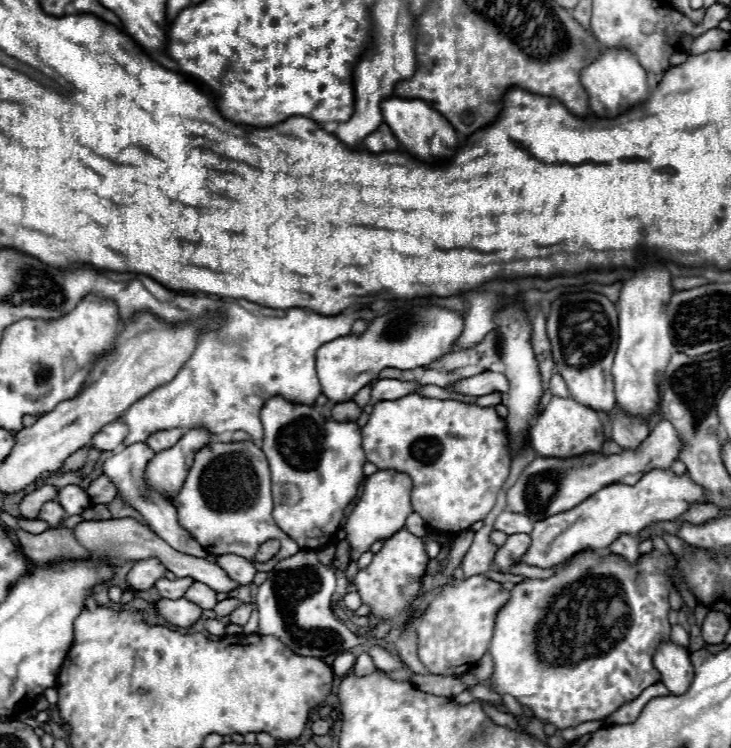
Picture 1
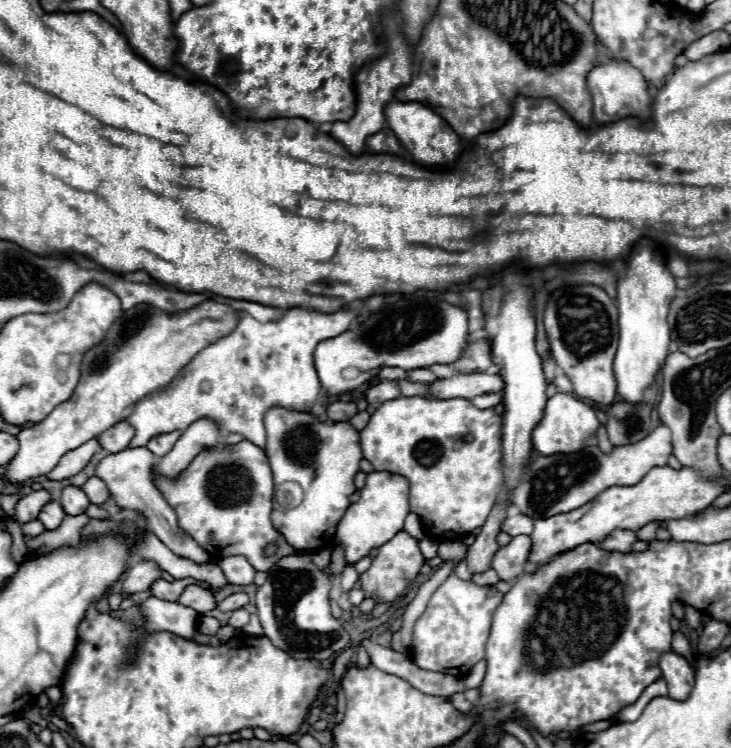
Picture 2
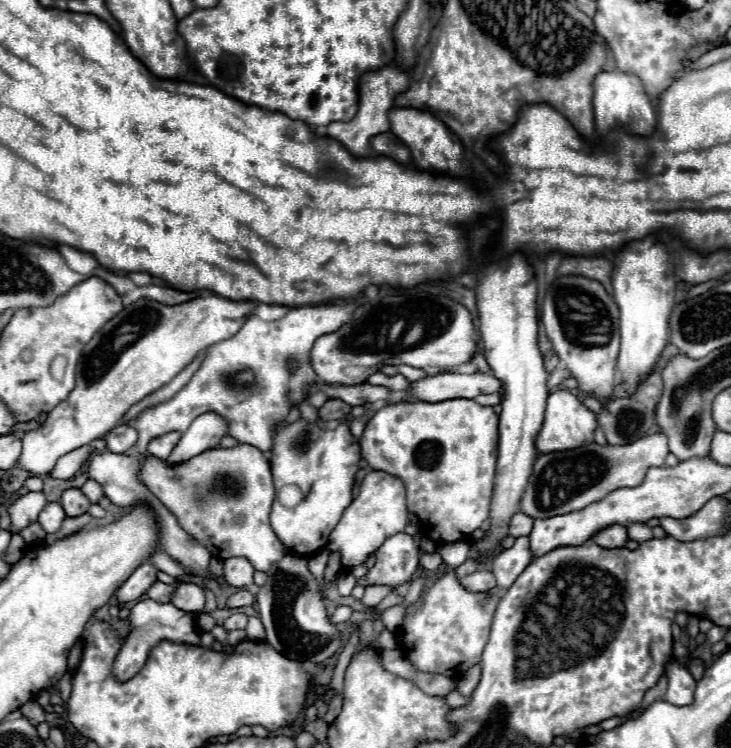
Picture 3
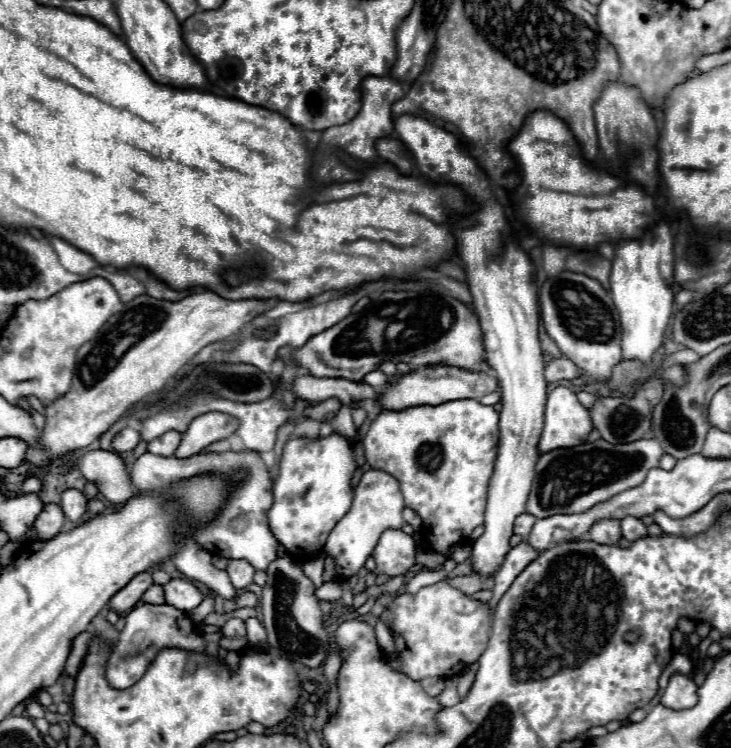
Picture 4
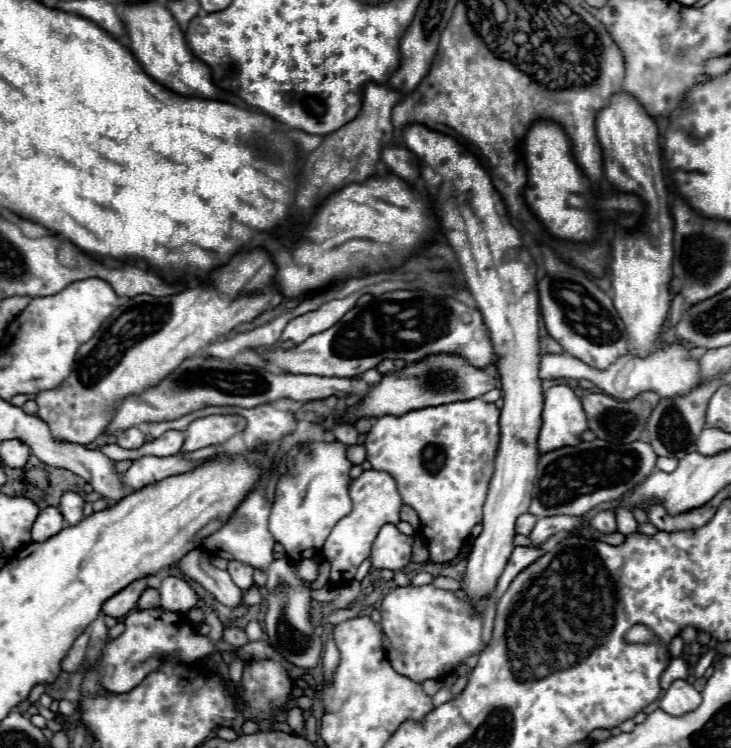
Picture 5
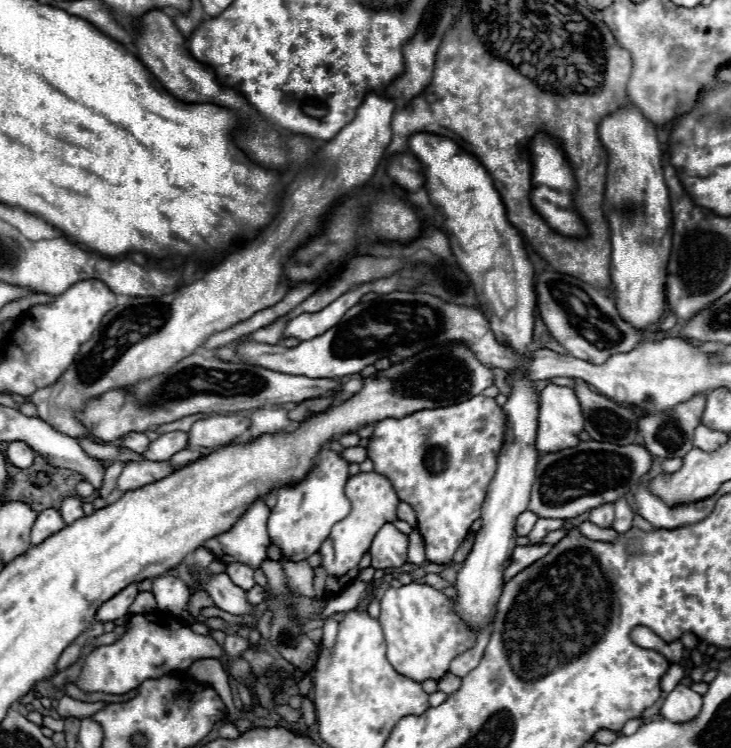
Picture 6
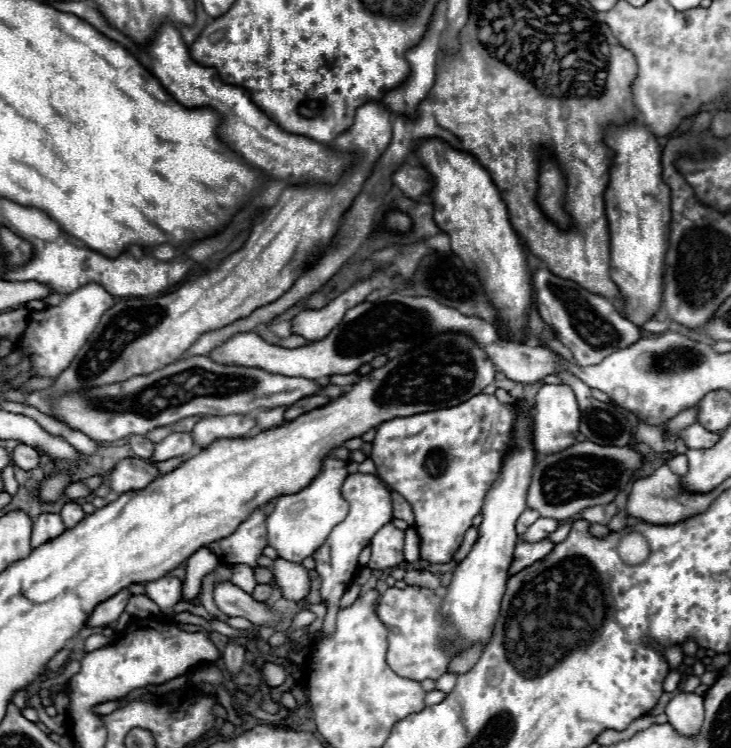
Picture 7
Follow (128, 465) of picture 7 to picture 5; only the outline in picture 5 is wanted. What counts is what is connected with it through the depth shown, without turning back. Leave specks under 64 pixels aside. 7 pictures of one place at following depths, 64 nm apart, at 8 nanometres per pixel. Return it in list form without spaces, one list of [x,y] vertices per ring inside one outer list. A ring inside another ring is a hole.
[[[142,456],[132,462],[132,466],[124,472],[124,486],[142,490],[148,484],[156,484],[168,476],[184,474],[194,468],[198,468],[202,462],[200,460],[182,460],[176,456],[168,458],[158,458],[158,456]]]

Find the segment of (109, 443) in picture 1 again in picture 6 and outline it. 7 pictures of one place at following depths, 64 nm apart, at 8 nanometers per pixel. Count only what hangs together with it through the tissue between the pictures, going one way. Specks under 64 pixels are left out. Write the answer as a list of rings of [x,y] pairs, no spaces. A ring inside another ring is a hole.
[[[130,432],[122,438],[122,448],[128,448],[128,450],[134,450],[138,454],[142,454],[146,448],[148,448],[150,440],[146,438],[146,434],[142,432]]]

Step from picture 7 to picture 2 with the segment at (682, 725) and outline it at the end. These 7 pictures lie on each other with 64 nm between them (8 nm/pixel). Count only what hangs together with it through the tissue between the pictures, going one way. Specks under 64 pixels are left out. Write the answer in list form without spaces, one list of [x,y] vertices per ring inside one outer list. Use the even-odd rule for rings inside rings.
[[[668,650],[660,656],[658,666],[668,684],[668,696],[674,700],[686,700],[694,686],[694,670],[690,668],[688,660],[674,650]]]

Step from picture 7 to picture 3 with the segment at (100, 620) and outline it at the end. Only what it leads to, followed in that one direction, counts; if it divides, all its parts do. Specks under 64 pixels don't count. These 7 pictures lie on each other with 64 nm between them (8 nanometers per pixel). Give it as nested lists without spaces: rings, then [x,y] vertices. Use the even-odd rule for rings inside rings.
[[[142,564],[142,566],[138,566],[130,574],[130,578],[118,588],[118,592],[116,592],[118,604],[130,604],[132,600],[138,600],[140,596],[144,596],[146,590],[158,580],[156,574],[158,574],[158,570],[156,570],[154,564]]]

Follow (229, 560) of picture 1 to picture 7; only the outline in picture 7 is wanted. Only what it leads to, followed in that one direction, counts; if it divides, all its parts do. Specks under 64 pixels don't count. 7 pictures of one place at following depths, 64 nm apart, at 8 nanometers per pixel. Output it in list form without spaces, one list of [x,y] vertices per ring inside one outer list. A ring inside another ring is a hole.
[[[234,564],[232,566],[232,584],[236,584],[238,588],[242,588],[244,592],[252,592],[256,588],[256,580],[254,580],[254,570],[246,564]]]

